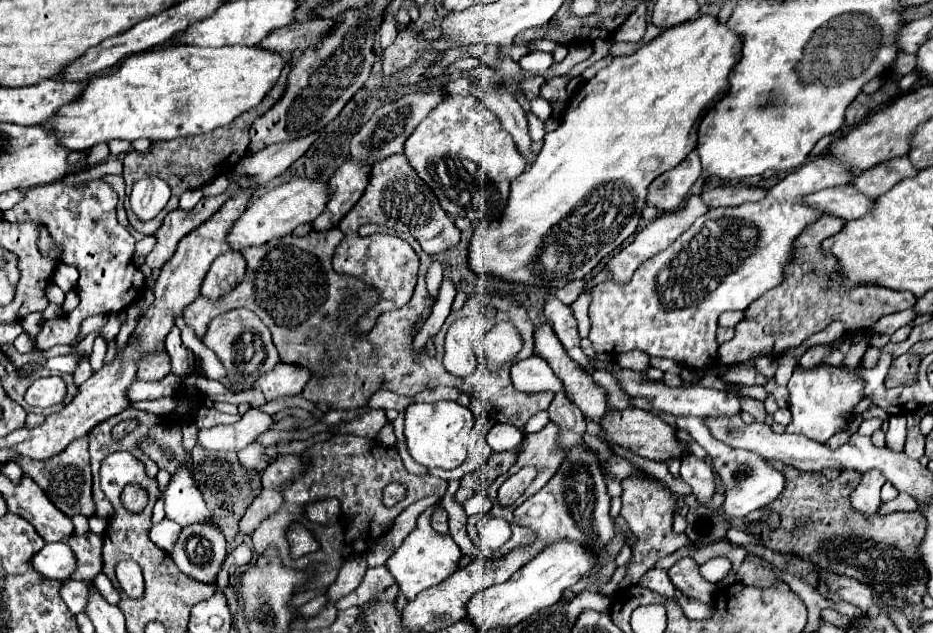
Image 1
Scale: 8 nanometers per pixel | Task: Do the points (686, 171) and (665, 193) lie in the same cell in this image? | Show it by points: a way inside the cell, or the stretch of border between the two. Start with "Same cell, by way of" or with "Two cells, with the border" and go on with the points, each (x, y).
Same cell, by way of (674, 180)

